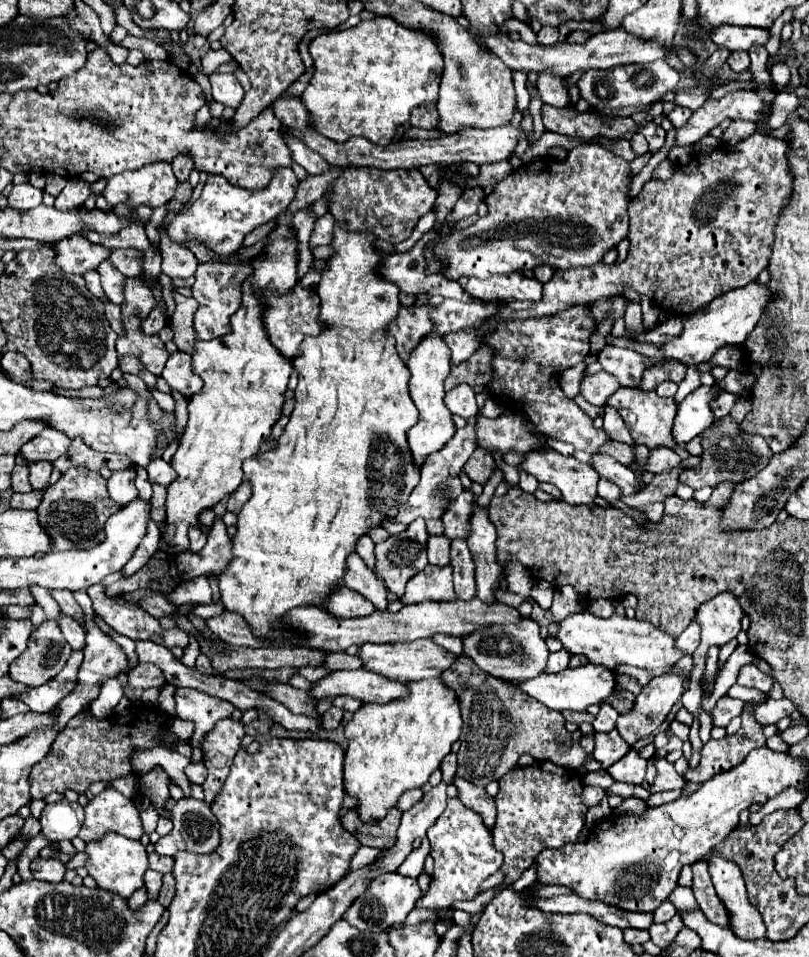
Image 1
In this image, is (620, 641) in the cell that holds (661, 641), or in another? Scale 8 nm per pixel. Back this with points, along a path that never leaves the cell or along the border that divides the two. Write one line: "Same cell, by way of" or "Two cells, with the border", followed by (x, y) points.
Same cell, by way of (640, 641)

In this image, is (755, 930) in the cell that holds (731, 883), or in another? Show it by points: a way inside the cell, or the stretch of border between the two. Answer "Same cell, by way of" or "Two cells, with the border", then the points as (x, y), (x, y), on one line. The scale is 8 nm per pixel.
Same cell, by way of (739, 909)

